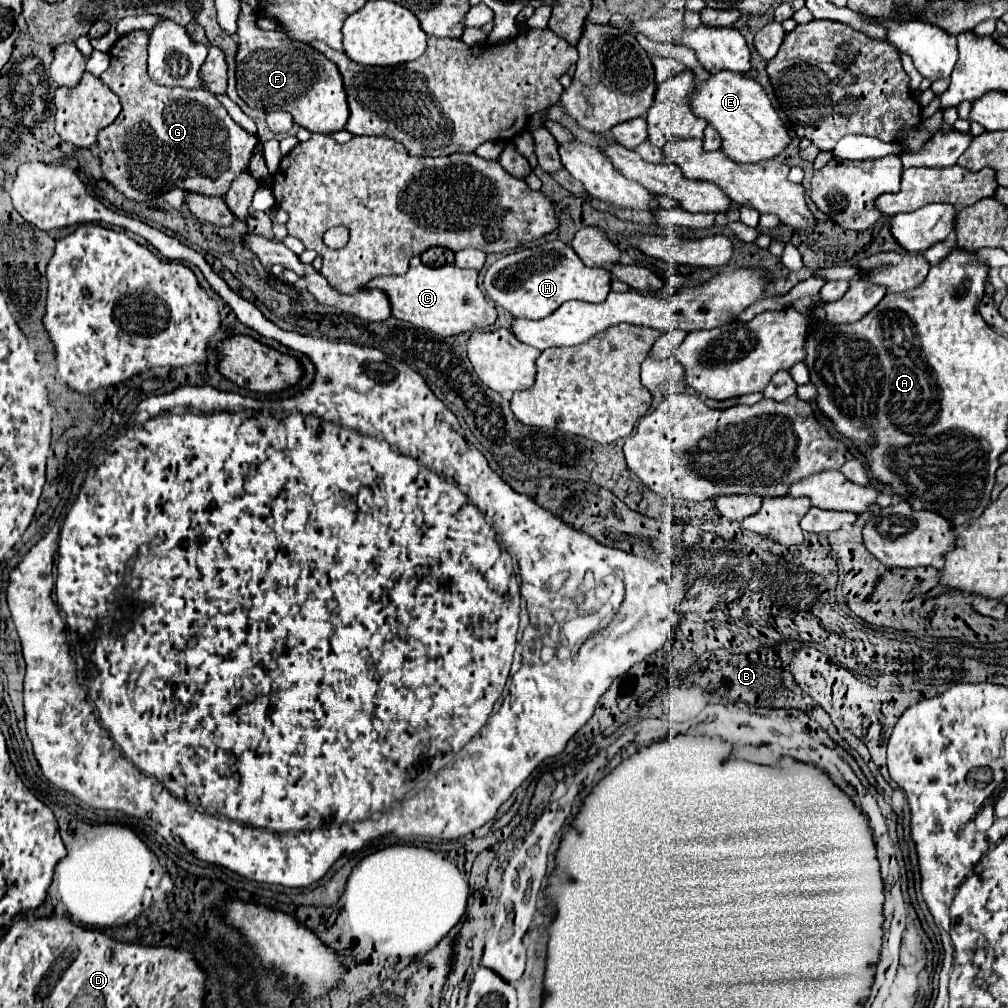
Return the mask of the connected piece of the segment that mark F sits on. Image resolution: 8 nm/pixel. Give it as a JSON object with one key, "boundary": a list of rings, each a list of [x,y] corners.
{"boundary":[[[242,4],[236,32],[240,38],[240,48],[236,54],[238,96],[256,110],[290,112],[294,122],[310,132],[334,134],[344,130],[350,108],[336,64],[324,58],[322,52],[310,44],[290,40],[284,32],[260,30],[256,26],[256,18],[256,12],[248,4]]]}

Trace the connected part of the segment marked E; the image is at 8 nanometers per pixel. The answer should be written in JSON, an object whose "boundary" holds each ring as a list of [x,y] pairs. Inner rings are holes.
{"boundary":[[[720,70],[716,74],[708,74],[702,82],[696,80],[690,94],[690,106],[698,118],[704,118],[718,130],[722,138],[722,152],[730,160],[744,164],[768,160],[778,156],[790,142],[786,126],[770,104],[764,88],[748,74]]]}

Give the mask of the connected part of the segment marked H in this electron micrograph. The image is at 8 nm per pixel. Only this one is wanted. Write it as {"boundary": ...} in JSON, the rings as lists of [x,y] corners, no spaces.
{"boundary":[[[550,240],[540,246],[510,252],[498,258],[486,272],[484,288],[488,296],[502,308],[506,308],[514,318],[540,320],[558,310],[568,300],[600,302],[610,294],[612,276],[604,268],[588,268],[582,264],[580,256],[572,252],[562,240]]]}

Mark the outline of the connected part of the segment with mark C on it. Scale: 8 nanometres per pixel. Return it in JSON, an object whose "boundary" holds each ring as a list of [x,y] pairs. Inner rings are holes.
{"boundary":[[[420,264],[402,276],[374,278],[368,288],[380,288],[388,294],[394,318],[406,318],[406,322],[424,330],[442,330],[442,336],[486,330],[498,318],[494,302],[486,300],[478,288],[478,270],[464,270],[454,264],[440,268]]]}

